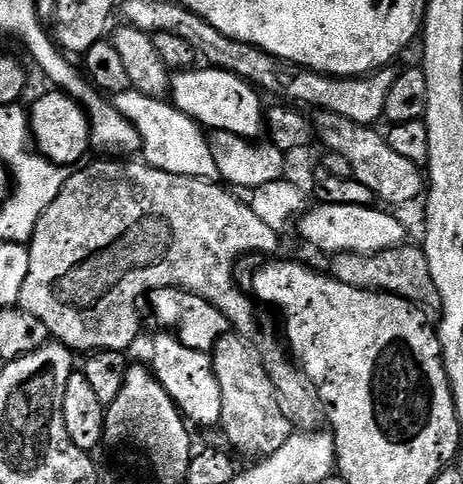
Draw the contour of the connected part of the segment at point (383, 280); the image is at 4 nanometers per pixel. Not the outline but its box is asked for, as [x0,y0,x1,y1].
[333,245,440,308]

